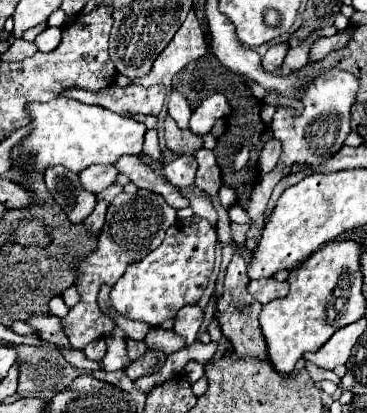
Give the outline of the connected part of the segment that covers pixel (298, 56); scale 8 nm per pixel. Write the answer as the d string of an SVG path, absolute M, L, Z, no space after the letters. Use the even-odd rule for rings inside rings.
M335 26L325 27L322 30L316 30L303 41L298 47L289 49L282 65L283 71L288 73L293 69L300 69L307 64L312 45L318 38L329 37L336 34L338 30Z

